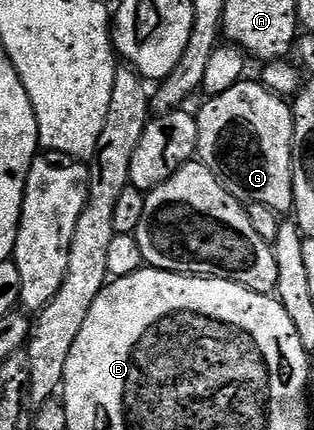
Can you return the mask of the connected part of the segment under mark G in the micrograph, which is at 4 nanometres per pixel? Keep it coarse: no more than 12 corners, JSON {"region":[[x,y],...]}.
{"region":[[243,79],[196,157],[243,206],[294,208],[294,110]]}

